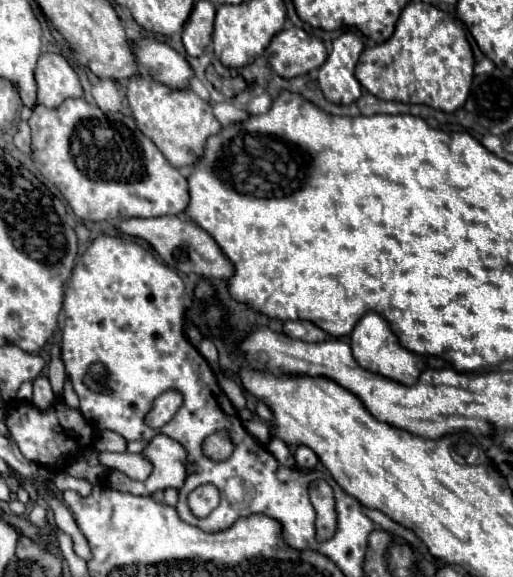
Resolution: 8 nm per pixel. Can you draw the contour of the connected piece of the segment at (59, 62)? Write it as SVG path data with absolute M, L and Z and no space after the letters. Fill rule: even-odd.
M42 53L36 67L36 81L38 103L48 109L60 107L66 99L82 97L80 79L62 55Z

